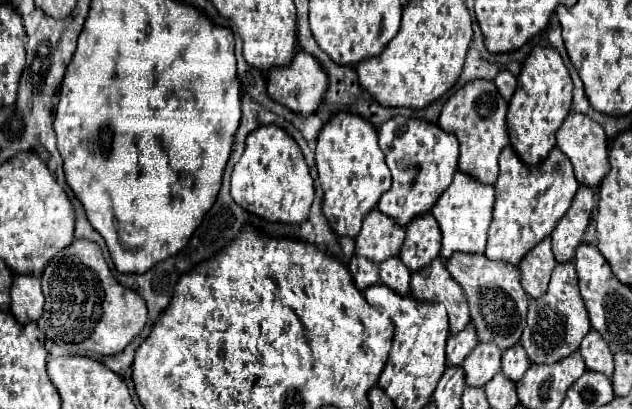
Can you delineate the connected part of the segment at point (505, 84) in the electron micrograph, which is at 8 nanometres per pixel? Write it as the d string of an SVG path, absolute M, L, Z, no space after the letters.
M502 70L502 72L494 78L494 82L496 82L496 86L498 86L498 92L500 92L506 100L510 100L512 94L514 94L514 90L516 90L516 78L514 78L508 70Z

